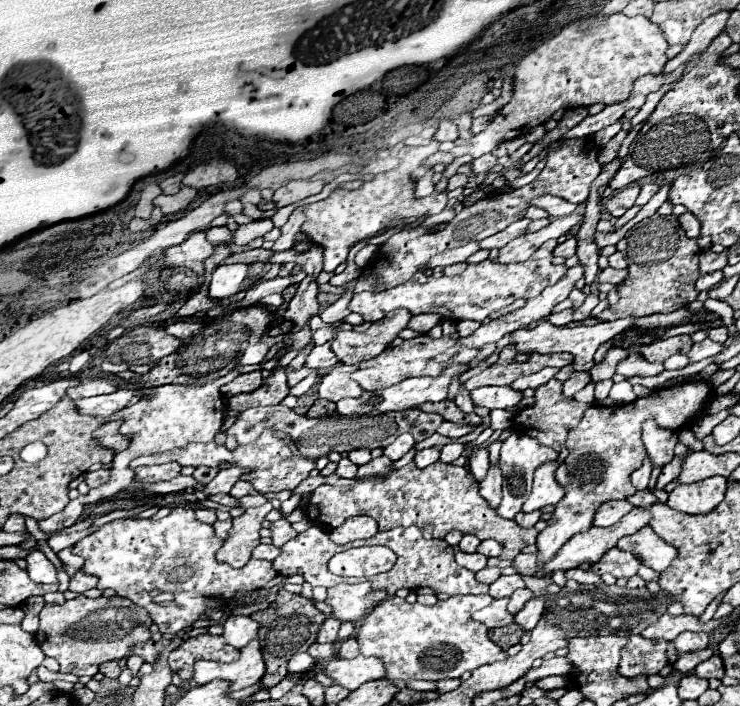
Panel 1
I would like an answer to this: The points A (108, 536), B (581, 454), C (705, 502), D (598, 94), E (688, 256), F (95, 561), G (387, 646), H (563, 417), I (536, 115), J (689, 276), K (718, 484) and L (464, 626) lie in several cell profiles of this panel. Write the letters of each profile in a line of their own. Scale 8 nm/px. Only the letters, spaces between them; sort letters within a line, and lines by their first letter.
A F
B
C K
D I
E J
G L
H

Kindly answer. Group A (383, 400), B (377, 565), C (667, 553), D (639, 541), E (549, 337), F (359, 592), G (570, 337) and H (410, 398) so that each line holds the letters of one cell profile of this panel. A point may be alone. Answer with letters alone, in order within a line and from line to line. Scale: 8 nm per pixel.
A H
B
C D
E G
F

